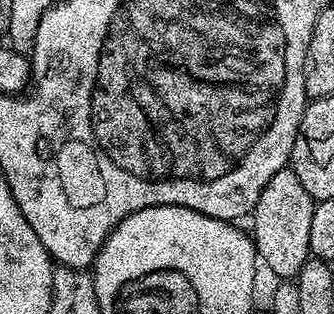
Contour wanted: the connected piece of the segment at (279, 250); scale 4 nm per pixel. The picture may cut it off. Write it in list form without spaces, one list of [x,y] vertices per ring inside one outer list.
[[[289,166],[279,170],[279,174],[275,174],[275,178],[271,178],[267,186],[263,186],[263,194],[259,194],[259,202],[251,213],[251,239],[260,263],[264,267],[266,264],[277,278],[296,278],[301,267],[311,259],[309,243],[314,203],[313,196],[303,190],[303,182],[299,182]]]

